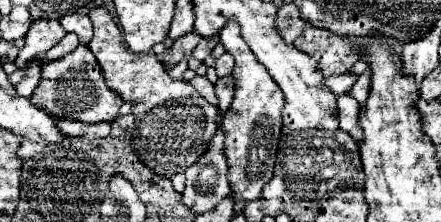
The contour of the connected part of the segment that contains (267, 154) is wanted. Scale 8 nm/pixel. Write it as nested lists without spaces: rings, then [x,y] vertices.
[[[229,22],[221,30],[221,44],[235,58],[235,96],[231,108],[221,118],[221,130],[225,130],[225,158],[229,162],[229,186],[235,200],[251,202],[261,198],[263,186],[273,178],[277,144],[281,136],[281,110],[285,102],[279,86],[243,42],[235,22]]]

